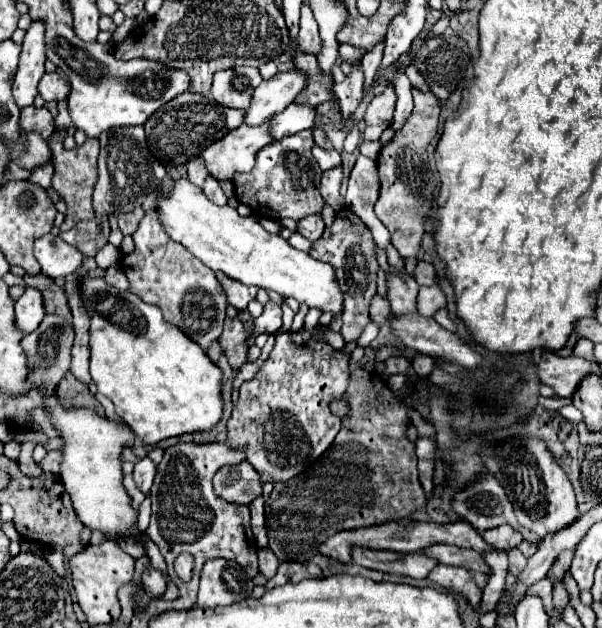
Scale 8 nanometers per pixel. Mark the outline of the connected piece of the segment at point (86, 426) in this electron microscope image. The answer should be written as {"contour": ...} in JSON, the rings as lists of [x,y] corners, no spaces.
{"contour":[[[54,395],[46,399],[44,409],[50,411],[54,427],[66,441],[60,477],[78,519],[90,529],[104,531],[110,539],[132,535],[130,529],[136,525],[136,511],[130,507],[130,497],[122,485],[120,453],[132,445],[134,433],[116,421],[100,417],[92,409],[64,409]]]}

